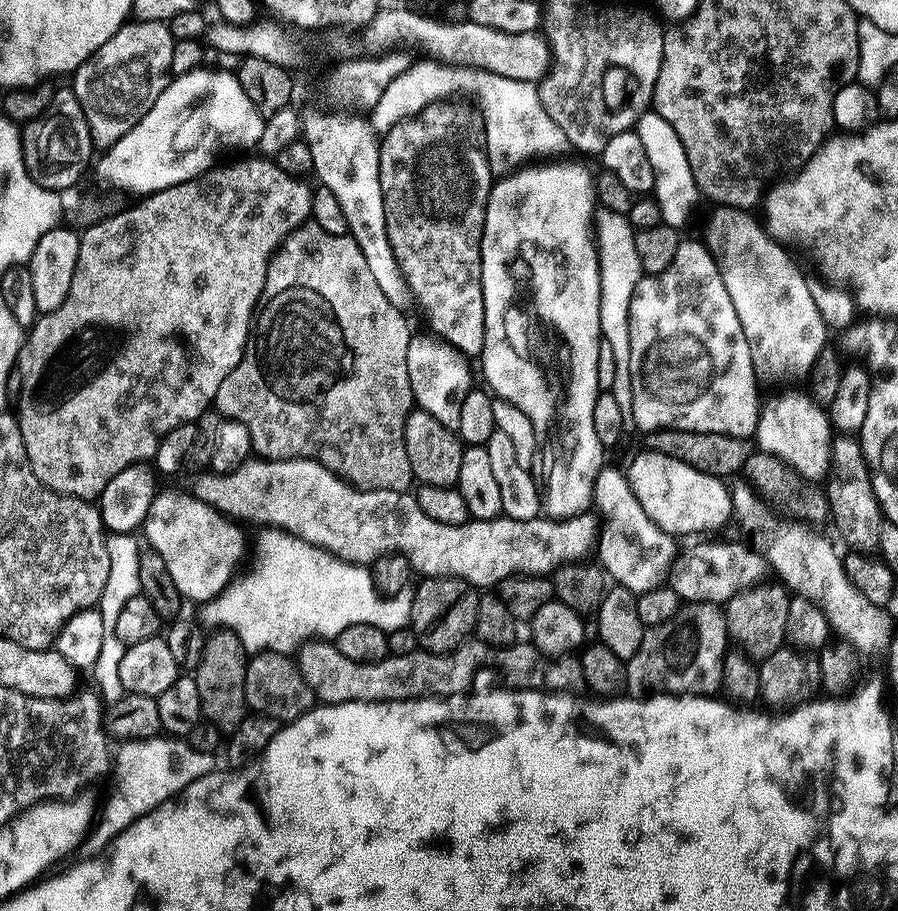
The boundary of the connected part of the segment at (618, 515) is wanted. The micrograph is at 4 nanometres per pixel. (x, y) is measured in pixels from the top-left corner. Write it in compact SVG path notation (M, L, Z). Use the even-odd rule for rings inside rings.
M601 467L596 476L596 485L592 490L594 508L600 511L604 519L598 528L598 552L600 548L599 563L605 573L612 576L617 585L635 585L636 575L644 571L648 564L660 564L668 552L669 537L652 521L642 510L634 490L628 485L627 475L616 468Z

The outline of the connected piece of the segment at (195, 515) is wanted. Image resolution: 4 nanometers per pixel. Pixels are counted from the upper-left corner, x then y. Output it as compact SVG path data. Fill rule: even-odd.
M184 492L153 495L142 532L148 535L150 547L162 554L162 562L166 562L170 578L174 578L174 586L178 586L181 597L185 601L207 602L216 599L237 575L236 567L244 556L244 536L240 533L239 523Z

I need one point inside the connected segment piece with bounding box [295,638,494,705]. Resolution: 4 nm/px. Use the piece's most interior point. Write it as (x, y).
(333, 679)

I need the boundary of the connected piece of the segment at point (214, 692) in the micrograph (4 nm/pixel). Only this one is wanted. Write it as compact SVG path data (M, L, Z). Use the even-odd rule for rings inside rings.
M220 628L207 633L202 650L202 658L194 670L198 682L198 698L202 701L202 717L214 723L221 733L230 734L249 715L246 702L246 666L250 659L245 652L238 634L228 628Z

